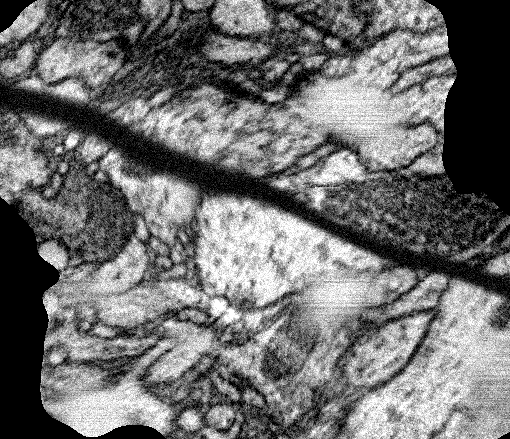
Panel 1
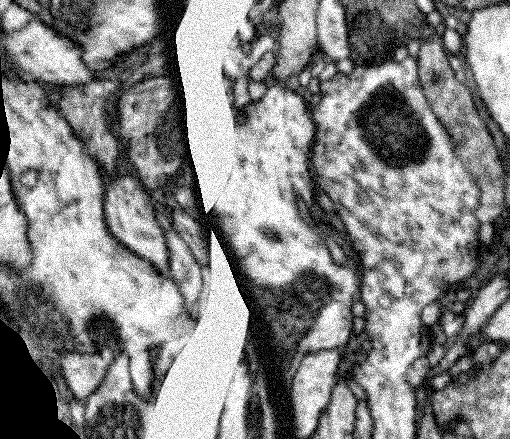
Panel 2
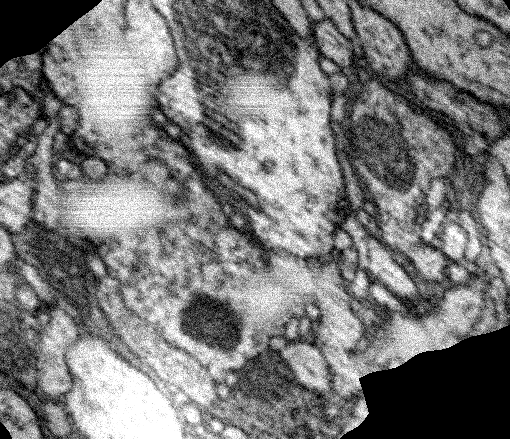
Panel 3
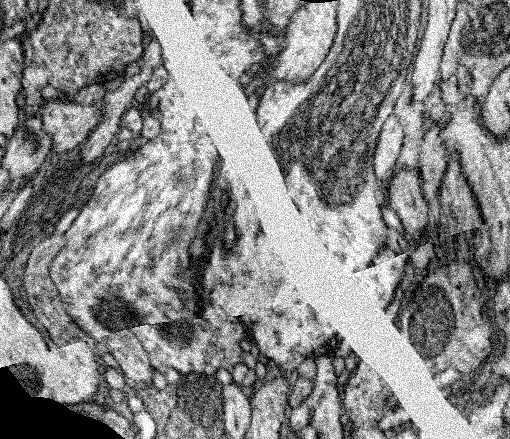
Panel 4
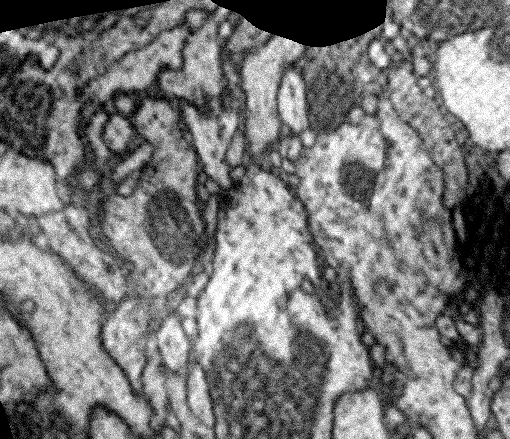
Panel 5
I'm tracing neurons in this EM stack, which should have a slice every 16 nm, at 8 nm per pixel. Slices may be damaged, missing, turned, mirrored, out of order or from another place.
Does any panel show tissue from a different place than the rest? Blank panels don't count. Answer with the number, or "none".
none

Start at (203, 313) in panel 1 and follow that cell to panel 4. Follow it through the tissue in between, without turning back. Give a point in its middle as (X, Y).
(303, 389)

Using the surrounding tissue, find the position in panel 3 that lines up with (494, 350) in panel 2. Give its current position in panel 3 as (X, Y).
(9, 172)

